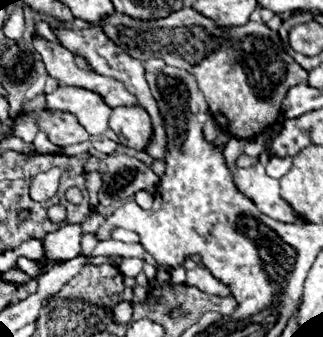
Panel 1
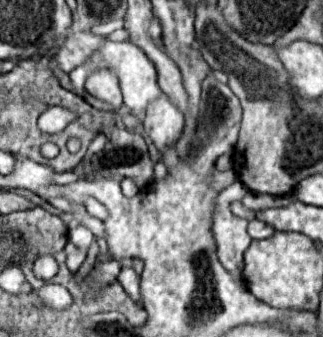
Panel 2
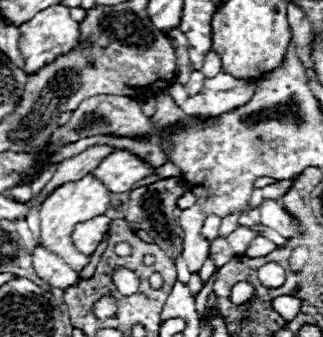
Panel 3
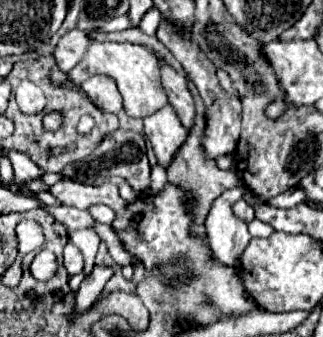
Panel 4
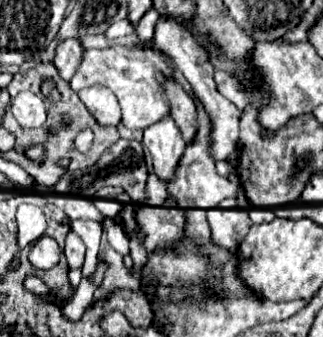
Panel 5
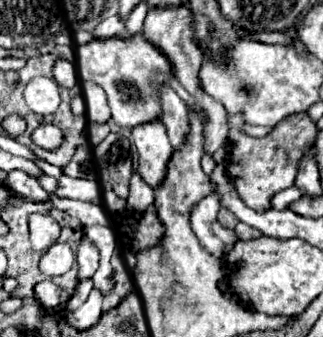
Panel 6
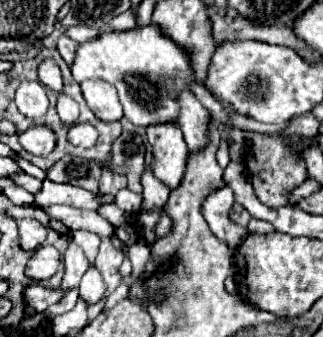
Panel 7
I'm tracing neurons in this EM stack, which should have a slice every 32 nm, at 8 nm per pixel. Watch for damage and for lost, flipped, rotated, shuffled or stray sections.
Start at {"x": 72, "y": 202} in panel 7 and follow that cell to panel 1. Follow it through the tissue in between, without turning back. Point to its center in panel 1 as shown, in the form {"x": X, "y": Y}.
{"x": 197, "y": 209}

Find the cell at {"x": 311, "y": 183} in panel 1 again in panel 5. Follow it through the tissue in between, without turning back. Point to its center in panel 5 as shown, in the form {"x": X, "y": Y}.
{"x": 283, "y": 260}

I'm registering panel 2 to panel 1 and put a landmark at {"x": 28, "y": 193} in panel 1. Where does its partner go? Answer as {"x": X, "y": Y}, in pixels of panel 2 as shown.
{"x": 37, "y": 117}

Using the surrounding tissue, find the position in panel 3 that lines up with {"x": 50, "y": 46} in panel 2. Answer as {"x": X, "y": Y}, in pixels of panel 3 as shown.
{"x": 52, "y": 293}

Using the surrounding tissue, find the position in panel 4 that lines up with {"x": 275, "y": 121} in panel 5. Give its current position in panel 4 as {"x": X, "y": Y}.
{"x": 276, "y": 115}

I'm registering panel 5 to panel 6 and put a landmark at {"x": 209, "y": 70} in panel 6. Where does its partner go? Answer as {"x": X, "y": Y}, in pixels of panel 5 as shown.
{"x": 219, "y": 72}

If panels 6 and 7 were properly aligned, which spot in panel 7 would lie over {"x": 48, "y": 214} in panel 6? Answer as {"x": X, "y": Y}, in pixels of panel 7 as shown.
{"x": 34, "y": 218}

